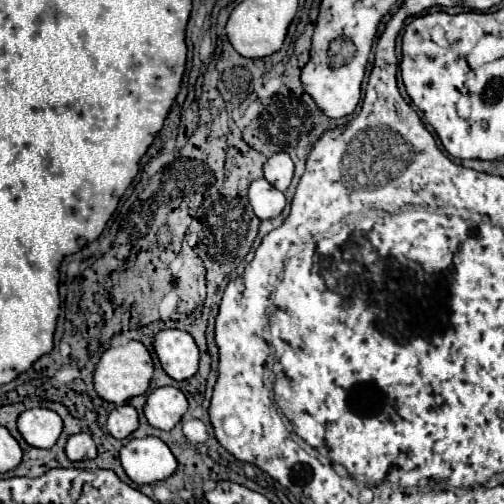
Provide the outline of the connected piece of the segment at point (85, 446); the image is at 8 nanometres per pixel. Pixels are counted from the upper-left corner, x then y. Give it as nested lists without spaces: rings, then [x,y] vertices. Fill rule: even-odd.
[[[77,433],[69,437],[65,445],[65,453],[71,461],[87,461],[97,457],[97,445],[89,433]]]

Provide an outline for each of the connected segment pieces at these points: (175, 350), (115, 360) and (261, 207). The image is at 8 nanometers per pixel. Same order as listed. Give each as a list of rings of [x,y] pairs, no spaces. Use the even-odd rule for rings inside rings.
[[[165,329],[155,335],[155,353],[169,377],[191,379],[199,369],[199,349],[195,339],[181,329]]]
[[[129,341],[127,345],[121,345],[121,347],[109,347],[101,355],[99,365],[95,367],[95,379],[93,381],[95,381],[95,391],[99,393],[99,397],[103,397],[105,401],[115,403],[115,405],[123,405],[131,397],[147,393],[151,379],[153,379],[151,353],[147,351],[147,347],[143,343]]]
[[[257,179],[249,187],[249,203],[261,221],[279,217],[285,209],[285,195],[265,179]]]

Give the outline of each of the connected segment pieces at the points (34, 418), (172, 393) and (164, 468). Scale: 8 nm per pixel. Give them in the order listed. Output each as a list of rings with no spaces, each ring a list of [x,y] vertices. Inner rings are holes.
[[[27,409],[17,421],[23,439],[37,449],[51,449],[63,431],[63,419],[51,409]]]
[[[159,387],[147,397],[145,417],[153,427],[171,431],[181,421],[187,407],[187,397],[177,387]]]
[[[159,437],[131,439],[123,445],[119,457],[125,473],[139,485],[163,481],[179,467],[175,455]]]

